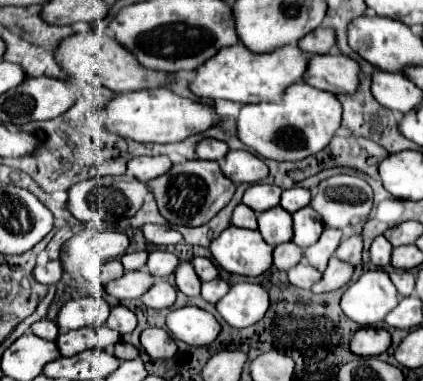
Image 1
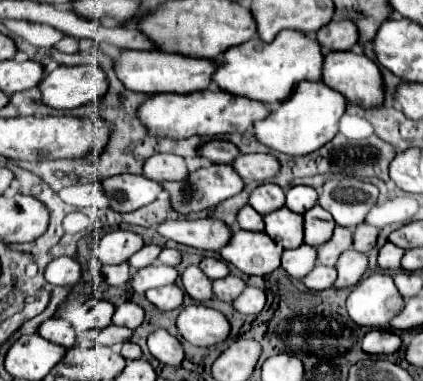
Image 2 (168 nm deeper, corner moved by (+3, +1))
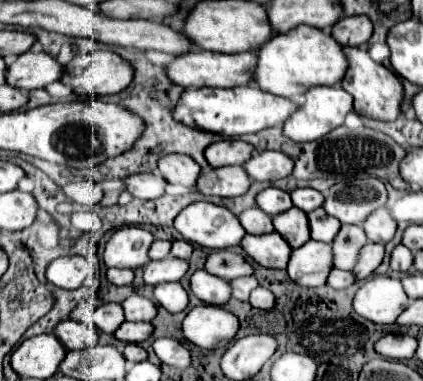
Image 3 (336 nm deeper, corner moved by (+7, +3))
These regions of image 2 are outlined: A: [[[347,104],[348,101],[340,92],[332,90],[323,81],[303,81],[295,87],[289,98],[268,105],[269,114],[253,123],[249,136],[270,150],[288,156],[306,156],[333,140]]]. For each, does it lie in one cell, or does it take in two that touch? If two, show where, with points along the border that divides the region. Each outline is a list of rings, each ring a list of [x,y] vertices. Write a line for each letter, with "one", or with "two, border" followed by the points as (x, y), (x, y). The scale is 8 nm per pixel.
A: one

